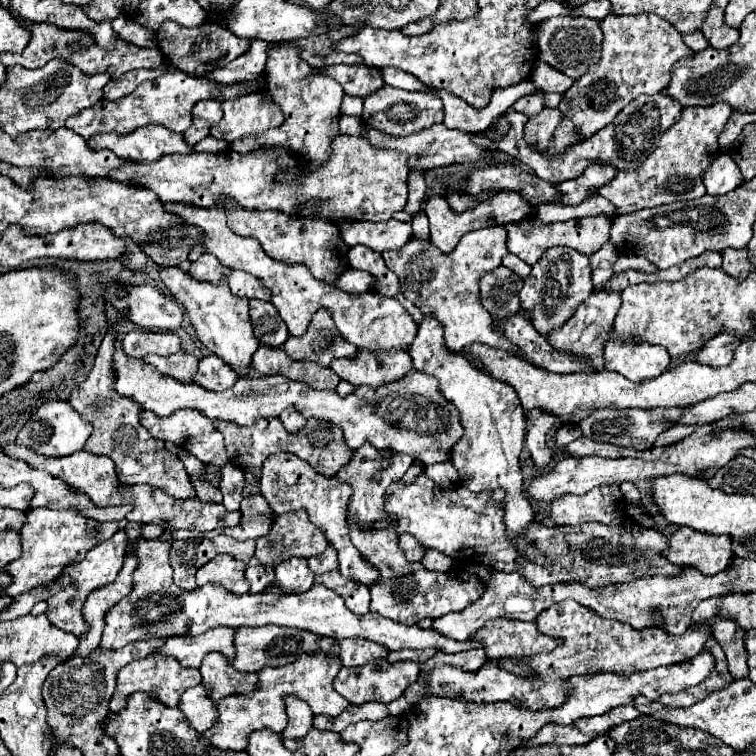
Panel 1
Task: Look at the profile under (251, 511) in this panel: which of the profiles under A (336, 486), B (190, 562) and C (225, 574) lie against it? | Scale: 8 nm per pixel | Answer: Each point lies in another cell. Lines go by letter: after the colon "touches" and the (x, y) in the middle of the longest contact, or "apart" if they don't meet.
A: touches (266, 500)
B: touches (239, 540)
C: apart

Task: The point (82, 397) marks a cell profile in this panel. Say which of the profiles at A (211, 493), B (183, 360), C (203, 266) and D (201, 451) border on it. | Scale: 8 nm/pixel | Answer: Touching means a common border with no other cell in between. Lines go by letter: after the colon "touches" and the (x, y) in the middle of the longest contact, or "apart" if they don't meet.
A: touches (194, 489)
B: apart
C: apart
D: touches (148, 430)

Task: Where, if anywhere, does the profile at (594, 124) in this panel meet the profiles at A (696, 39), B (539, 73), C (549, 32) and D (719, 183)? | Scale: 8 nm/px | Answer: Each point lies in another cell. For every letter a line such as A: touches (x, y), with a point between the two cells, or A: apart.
A: touches (684, 43)
B: touches (569, 88)
C: touches (600, 52)
D: apart

